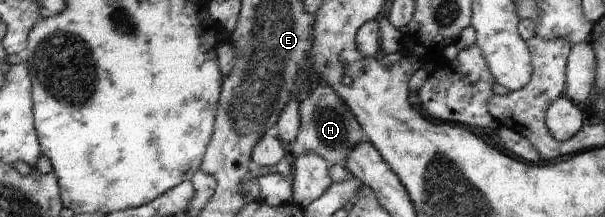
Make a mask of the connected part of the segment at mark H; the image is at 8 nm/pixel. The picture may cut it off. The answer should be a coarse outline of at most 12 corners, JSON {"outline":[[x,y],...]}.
{"outline":[[332,87],[301,98],[293,151],[344,166],[369,140]]}

